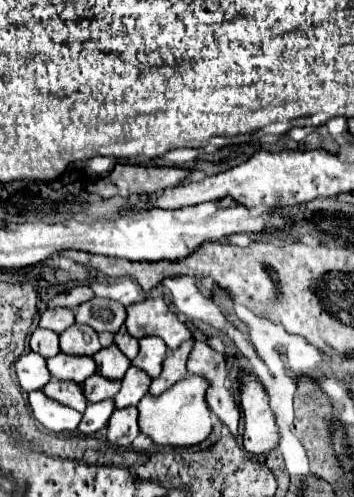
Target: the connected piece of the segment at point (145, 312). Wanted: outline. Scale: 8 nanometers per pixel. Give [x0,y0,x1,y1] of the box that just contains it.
[126,297,192,349]

